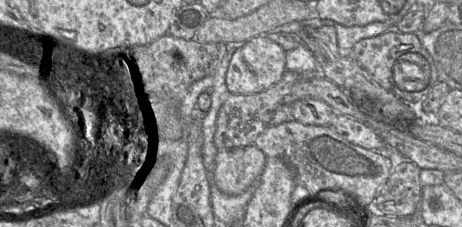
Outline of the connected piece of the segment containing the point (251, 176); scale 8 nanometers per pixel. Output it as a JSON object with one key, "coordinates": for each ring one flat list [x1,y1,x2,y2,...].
{"coordinates":[[254,144,219,150,213,164,213,182,227,195,239,195,261,176,267,156]]}

